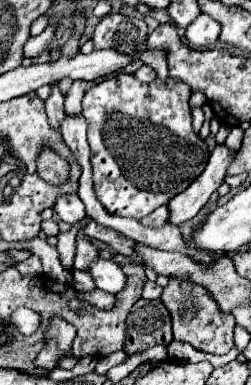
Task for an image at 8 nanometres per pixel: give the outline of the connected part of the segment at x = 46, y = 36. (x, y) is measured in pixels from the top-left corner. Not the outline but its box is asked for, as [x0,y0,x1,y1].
[25,25,57,57]

